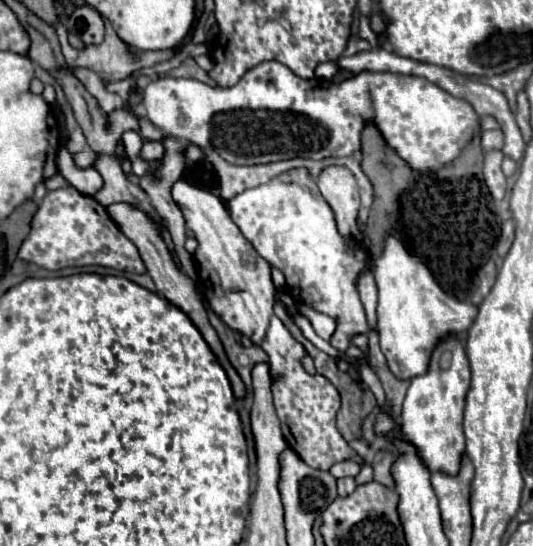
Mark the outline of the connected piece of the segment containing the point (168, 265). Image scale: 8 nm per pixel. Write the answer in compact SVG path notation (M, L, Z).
M113 203L113 205L107 207L107 211L109 211L111 219L119 225L119 229L123 231L123 235L125 235L127 239L131 239L133 245L139 249L139 255L141 255L141 259L143 259L143 263L145 263L145 267L147 267L147 275L149 275L149 277L153 279L153 283L157 285L159 295L163 295L163 297L169 299L173 305L177 305L181 311L185 311L185 315L189 315L189 319L191 319L191 321L195 323L195 327L201 331L203 339L207 341L207 345L211 347L211 351L217 355L221 367L225 369L225 373L227 373L227 377L229 377L229 381L231 381L231 387L233 387L233 395L235 395L237 399L243 399L243 397L247 395L247 387L245 387L245 383L241 381L239 373L237 373L237 371L233 369L233 365L229 363L229 359L227 359L227 355L225 355L225 351L223 351L223 345L221 345L221 341L219 341L215 329L213 329L211 323L209 323L207 309L205 309L205 305L203 305L199 293L195 291L193 279L177 267L177 263L175 263L175 259L173 259L173 255L171 255L167 243L165 243L165 239L163 239L163 233L161 233L163 219L153 219L151 215L147 215L145 211L133 207L131 203Z

